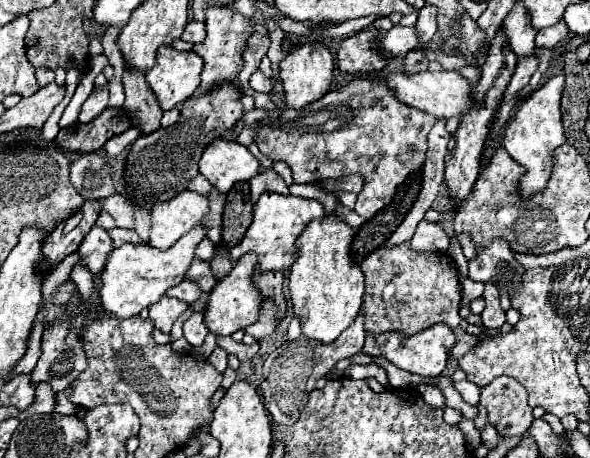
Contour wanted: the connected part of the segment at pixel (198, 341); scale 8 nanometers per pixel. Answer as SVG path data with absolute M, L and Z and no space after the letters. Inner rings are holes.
M199 311L199 313L193 313L193 315L183 323L183 335L185 335L185 339L187 339L193 347L201 347L203 341L205 341L205 337L207 337L207 333L209 333L209 329L207 329L207 325L205 325L205 321L203 321L203 313L201 313L201 311Z

